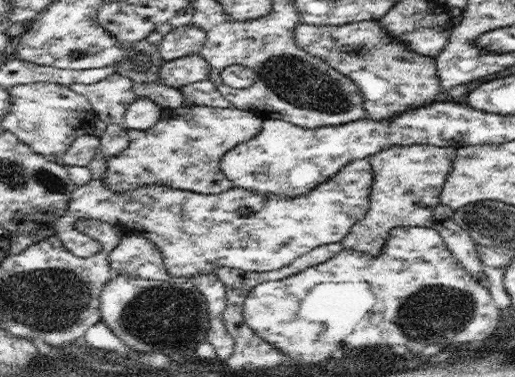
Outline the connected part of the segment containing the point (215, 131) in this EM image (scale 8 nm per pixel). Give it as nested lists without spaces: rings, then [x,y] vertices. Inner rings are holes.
[[[206,106],[164,107],[159,121],[147,131],[130,128],[129,145],[122,153],[107,160],[103,181],[112,192],[127,192],[137,186],[161,184],[172,188],[181,188],[198,194],[218,194],[234,187],[231,180],[222,174],[221,158],[237,144],[253,139],[261,129],[263,119],[251,112],[238,108],[215,108]]]

